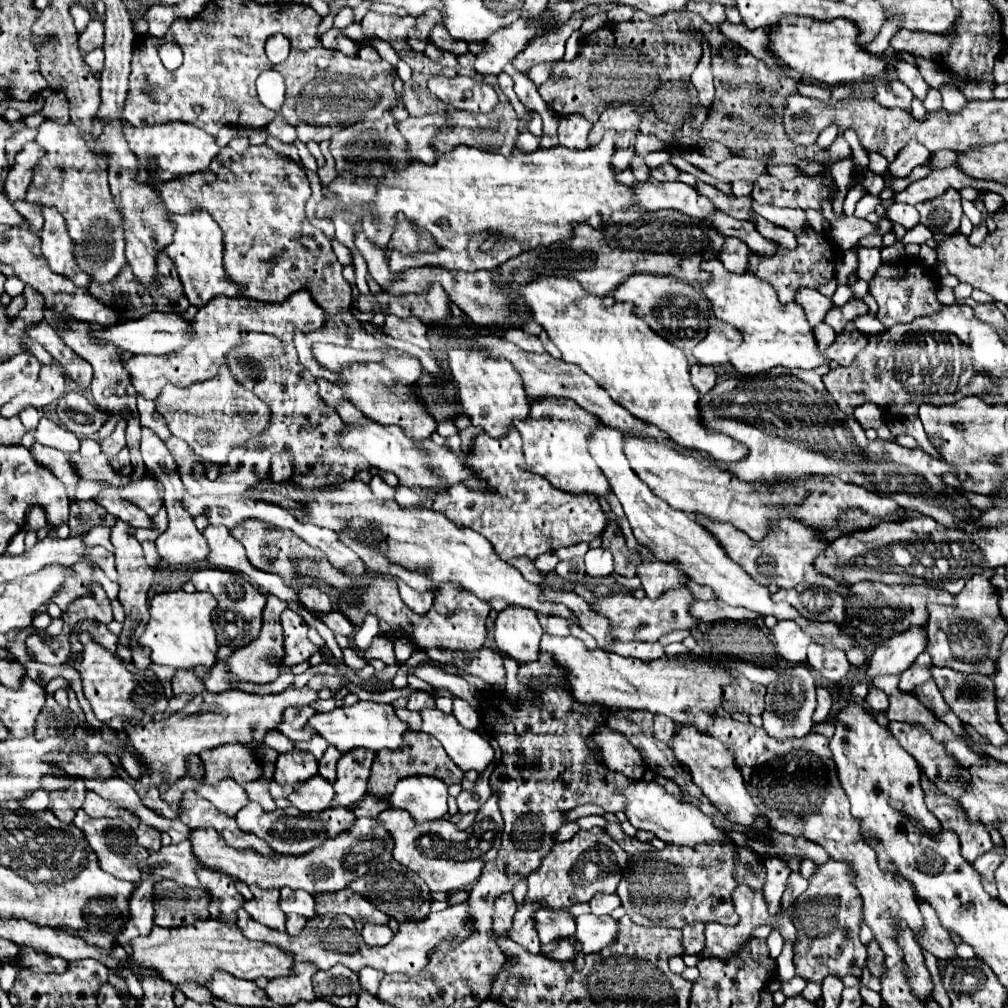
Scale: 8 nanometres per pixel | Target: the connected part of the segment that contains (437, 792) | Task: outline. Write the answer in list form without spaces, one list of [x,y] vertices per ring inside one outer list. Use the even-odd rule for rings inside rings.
[[[405,777],[387,799],[391,805],[405,809],[417,823],[443,819],[447,815],[447,785],[435,777]]]

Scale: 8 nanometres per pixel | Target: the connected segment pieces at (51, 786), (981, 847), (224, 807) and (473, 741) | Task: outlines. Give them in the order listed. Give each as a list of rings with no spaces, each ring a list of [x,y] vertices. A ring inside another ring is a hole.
[[[47,776],[44,777],[41,789],[47,792],[63,791],[70,785],[69,778],[57,779],[56,777]]]
[[[939,795],[937,799],[927,797],[927,807],[931,809],[931,813],[933,813],[933,807],[937,807],[937,805],[943,807],[943,811],[939,809],[939,821],[943,821],[941,823],[943,829],[951,829],[951,831],[955,831],[959,835],[961,853],[969,863],[973,863],[977,857],[981,857],[983,853],[987,853],[987,851],[991,851],[995,847],[993,841],[991,841],[991,835],[985,829],[985,825],[979,823],[979,821],[969,823],[967,813],[959,805],[955,805],[955,803],[947,805],[945,795]],[[941,813],[945,813],[945,817]],[[951,817],[955,817],[955,819],[951,819]],[[945,819],[949,819],[949,821],[945,821]]]
[[[233,779],[229,781],[223,781],[221,785],[213,787],[213,785],[201,785],[197,787],[197,793],[207,799],[209,803],[215,805],[215,809],[227,817],[235,817],[247,803],[249,803],[249,797],[247,797],[247,791],[235,783]]]
[[[427,707],[421,711],[421,717],[421,731],[433,735],[461,771],[473,769],[483,773],[495,765],[495,751],[491,743],[477,731],[461,727],[453,715],[447,715],[435,707]]]

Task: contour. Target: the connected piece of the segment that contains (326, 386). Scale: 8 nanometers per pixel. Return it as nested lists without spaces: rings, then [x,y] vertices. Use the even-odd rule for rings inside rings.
[[[315,379],[317,385],[319,385],[319,399],[331,407],[331,409],[337,409],[339,405],[343,403],[349,403],[349,399],[345,397],[345,391],[343,391],[343,385],[337,385],[333,381],[327,381],[327,379]]]

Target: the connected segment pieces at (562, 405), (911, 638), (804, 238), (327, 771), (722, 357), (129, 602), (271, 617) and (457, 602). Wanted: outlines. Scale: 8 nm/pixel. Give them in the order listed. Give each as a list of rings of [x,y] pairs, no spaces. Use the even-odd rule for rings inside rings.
[[[545,397],[531,403],[531,417],[527,421],[515,421],[515,427],[523,437],[527,467],[561,491],[607,497],[611,487],[589,455],[589,435],[597,423],[601,423],[597,415],[585,411],[571,399]]]
[[[907,629],[905,633],[897,633],[889,637],[889,641],[883,641],[871,661],[865,667],[867,679],[875,679],[879,675],[901,675],[915,657],[925,649],[927,645],[927,631],[921,629]]]
[[[809,229],[807,233],[797,237],[799,247],[793,251],[779,247],[779,251],[773,257],[761,257],[757,253],[751,253],[751,273],[771,283],[783,303],[793,303],[801,287],[819,289],[821,285],[831,281],[833,271],[835,271],[835,251],[833,251],[835,247],[831,247],[827,239],[829,239],[827,235],[819,235],[813,229]]]
[[[329,746],[318,761],[320,775],[325,777],[328,781],[334,782],[336,780],[337,763],[341,757],[341,753],[334,747]]]
[[[719,319],[709,321],[709,331],[705,339],[693,349],[693,357],[701,365],[725,365],[729,363],[729,353],[735,351],[743,341],[743,335],[739,329],[725,325]]]
[[[117,519],[117,523],[111,527],[111,543],[115,547],[115,567],[119,571],[119,601],[125,609],[125,623],[123,623],[123,633],[119,637],[119,641],[123,645],[129,645],[129,639],[135,631],[137,625],[141,623],[147,623],[147,617],[149,617],[149,611],[147,611],[147,591],[153,583],[153,577],[155,577],[155,569],[147,565],[145,557],[143,557],[143,549],[141,549],[141,543],[135,539],[135,535],[131,535],[131,529],[133,525],[129,525],[127,521],[121,521]]]
[[[267,597],[267,605],[265,605],[265,611],[263,611],[263,629],[259,633],[259,637],[249,643],[247,647],[242,647],[233,652],[233,655],[225,661],[219,660],[217,667],[215,667],[215,673],[205,673],[198,667],[195,669],[195,674],[202,678],[205,683],[205,689],[209,693],[223,693],[227,689],[231,689],[232,685],[236,682],[250,682],[256,685],[263,685],[269,682],[273,682],[273,679],[279,677],[279,671],[283,667],[283,655],[285,655],[285,649],[283,649],[283,631],[281,631],[281,623],[279,623],[279,615],[281,611],[287,607],[285,601],[279,601],[277,597]]]
[[[385,575],[371,577],[371,583],[365,587],[357,587],[357,599],[347,599],[345,595],[339,597],[337,609],[355,625],[363,625],[365,615],[375,615],[379,619],[381,635],[387,637],[407,637],[413,639],[421,649],[441,647],[451,651],[475,651],[483,647],[487,631],[485,631],[485,619],[491,611],[491,605],[487,601],[479,601],[473,593],[457,587],[455,593],[451,593],[451,585],[445,585],[437,591],[437,597],[433,601],[433,607],[427,615],[417,615],[415,611],[407,609],[403,605],[397,585],[389,585]]]

